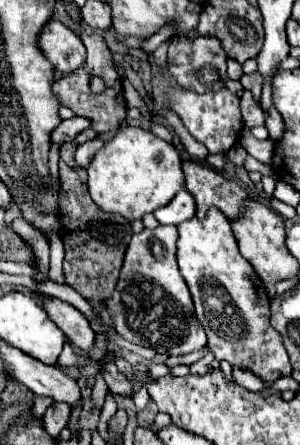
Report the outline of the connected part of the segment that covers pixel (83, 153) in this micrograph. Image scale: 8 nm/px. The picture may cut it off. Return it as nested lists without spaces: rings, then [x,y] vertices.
[[[93,139],[93,141],[87,141],[87,143],[79,145],[77,151],[75,151],[75,165],[77,167],[87,167],[91,163],[97,147],[101,147],[101,145],[103,145],[101,139]]]

